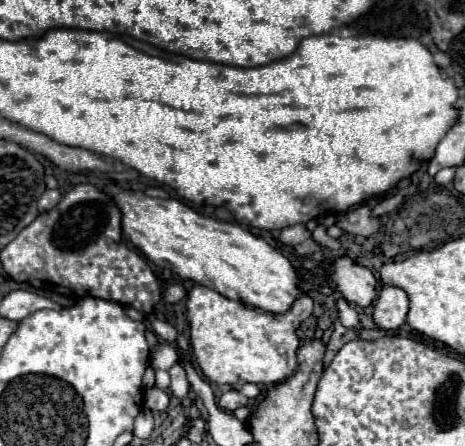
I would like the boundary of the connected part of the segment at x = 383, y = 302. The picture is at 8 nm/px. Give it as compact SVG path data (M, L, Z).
M383 284L379 300L375 302L375 324L383 330L395 330L399 328L409 312L409 298L403 288Z

